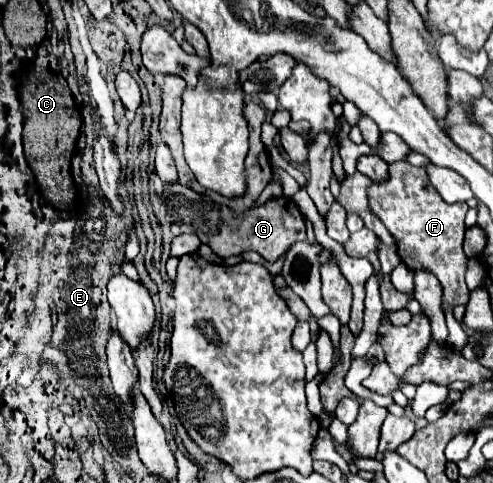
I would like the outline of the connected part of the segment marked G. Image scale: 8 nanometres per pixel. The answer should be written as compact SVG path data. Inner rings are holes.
M176 182L176 184L166 184L166 206L168 206L168 214L182 228L182 232L198 234L202 244L208 244L222 258L230 258L230 256L238 256L246 250L254 250L260 256L264 256L266 262L272 264L296 240L306 238L304 216L300 214L294 200L290 200L286 196L272 198L260 208L252 208L244 214L236 214L228 206L214 204L214 200L210 200L208 196L198 194Z

